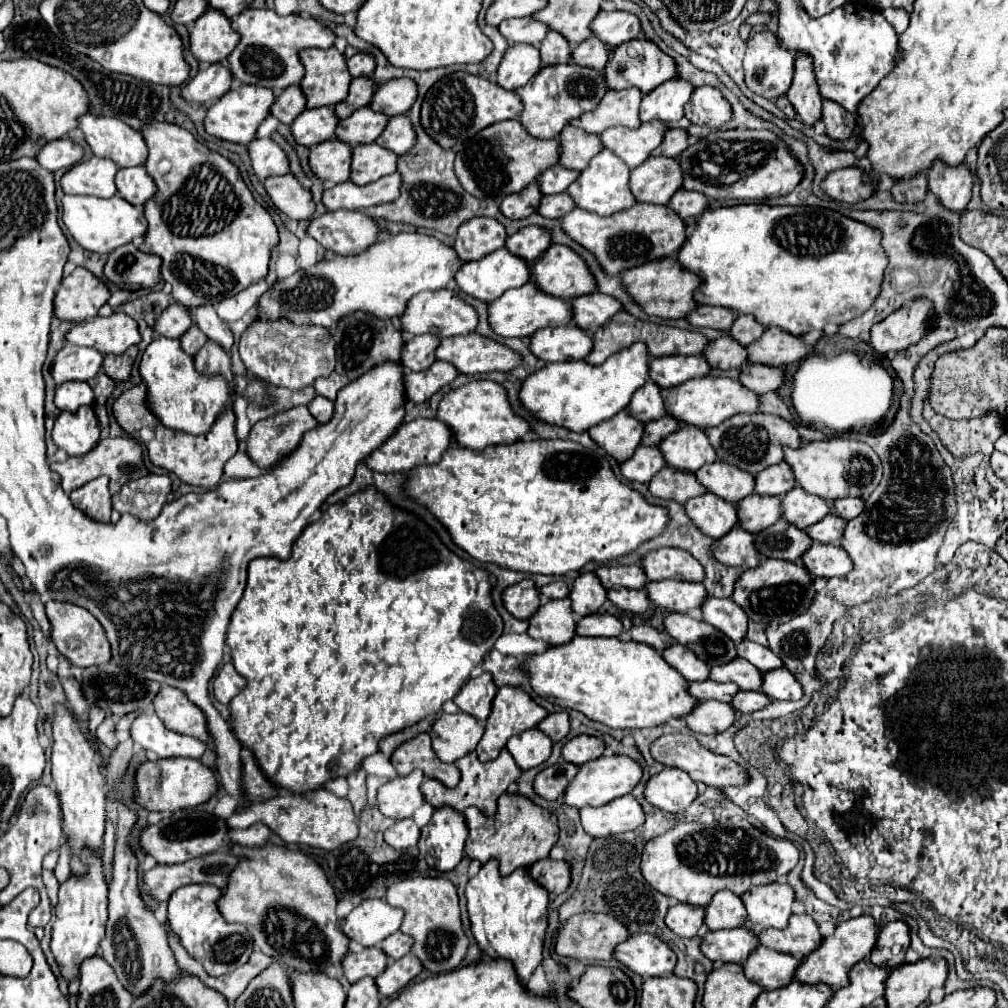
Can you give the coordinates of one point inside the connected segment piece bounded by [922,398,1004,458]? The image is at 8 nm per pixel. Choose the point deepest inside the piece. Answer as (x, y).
(963, 438)

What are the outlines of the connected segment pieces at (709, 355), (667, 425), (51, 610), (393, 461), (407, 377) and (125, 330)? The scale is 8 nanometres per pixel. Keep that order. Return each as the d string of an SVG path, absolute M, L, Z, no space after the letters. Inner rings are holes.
M720 336L720 338L708 342L702 356L706 358L710 368L728 370L728 368L740 368L742 364L746 364L748 354L746 354L744 346L738 344L736 340L732 340L730 336Z
M664 416L664 418L658 418L654 422L648 422L646 424L646 432L642 436L642 444L644 446L658 446L658 442L670 434L670 432L676 432L680 428L678 420L674 420L672 416Z
M56 600L46 602L46 616L50 620L50 638L56 650L72 664L72 666L96 666L110 660L110 642L106 640L102 624L82 606L64 604Z
M416 418L412 422L404 422L396 428L396 432L380 446L376 448L368 458L366 458L366 466L374 472L382 472L382 474L390 474L390 472L408 472L416 466L422 464L434 464L436 460L440 460L442 452L452 444L452 432L450 428L446 428L446 424L442 424L440 420L428 420L428 418Z
M436 360L426 372L406 372L404 374L404 394L408 402L422 404L442 386L450 384L456 378L456 370L452 364Z
M114 312L108 318L96 316L90 322L80 322L66 332L66 342L74 346L96 348L102 354L122 354L132 344L140 342L138 324L124 312Z

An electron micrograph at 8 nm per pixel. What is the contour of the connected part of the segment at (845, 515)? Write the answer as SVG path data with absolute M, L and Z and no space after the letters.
M840 498L832 502L832 514L840 516L842 520L852 520L858 516L864 508L864 502L860 498Z

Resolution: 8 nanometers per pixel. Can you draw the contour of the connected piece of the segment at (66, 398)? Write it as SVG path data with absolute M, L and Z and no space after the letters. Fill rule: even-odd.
M64 382L60 386L56 386L56 396L54 396L54 404L60 410L68 410L74 412L84 404L92 404L94 400L94 392L88 384L82 382Z

